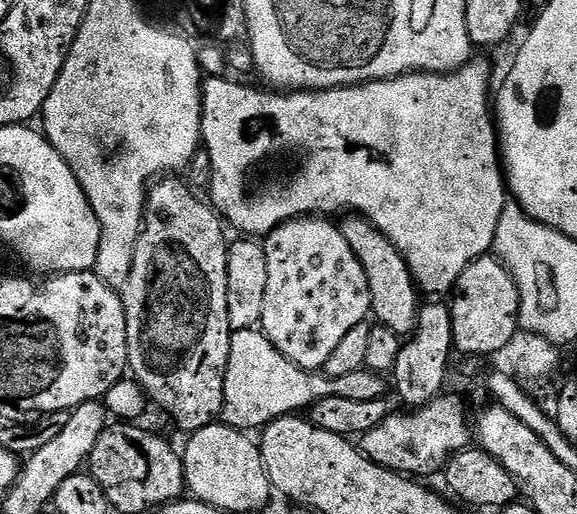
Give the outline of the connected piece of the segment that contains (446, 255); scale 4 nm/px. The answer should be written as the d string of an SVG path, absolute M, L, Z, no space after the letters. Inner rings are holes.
M473 59L467 65L462 65L458 69L453 69L451 73L422 73L413 71L411 73L403 74L399 77L390 77L386 81L366 81L362 85L343 85L340 89L313 89L311 91L272 91L276 93L263 93L260 89L255 89L252 85L239 85L236 81L227 81L224 77L212 77L203 82L202 85L202 123L200 124L200 135L202 138L203 148L208 148L208 165L212 168L212 197L210 196L210 204L221 218L229 226L233 225L237 229L237 234L240 235L267 235L275 231L282 223L293 221L296 217L307 217L309 215L340 215L345 211L360 214L361 217L367 217L368 220L374 223L374 227L378 227L378 231L382 231L382 235L386 235L390 239L390 243L394 243L394 247L398 247L398 251L406 259L406 263L410 267L413 279L416 280L417 286L425 294L428 295L444 295L440 293L448 293L457 288L462 271L466 271L466 267L474 259L485 256L492 249L492 240L496 234L498 227L498 219L502 215L506 204L506 177L502 172L502 158L498 148L498 134L496 132L496 122L494 120L494 105L490 100L490 93L488 97L488 80L492 77L492 69L484 61ZM288 153L292 153L292 157L296 160L296 174L292 177L292 189L288 186L288 181L284 177L276 177L276 161L280 165L284 165L288 161Z

